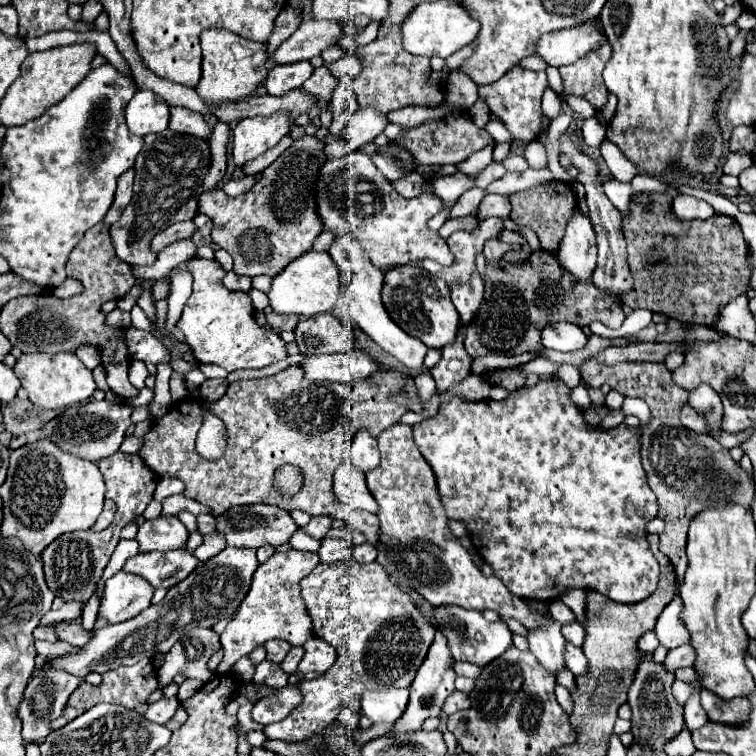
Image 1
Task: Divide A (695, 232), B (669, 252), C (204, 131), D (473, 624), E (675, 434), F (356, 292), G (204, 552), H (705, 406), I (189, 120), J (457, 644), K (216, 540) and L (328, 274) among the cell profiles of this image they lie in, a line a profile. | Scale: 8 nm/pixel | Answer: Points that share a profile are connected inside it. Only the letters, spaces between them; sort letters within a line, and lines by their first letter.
A B
C I
D J
E
F
G K
H
L

